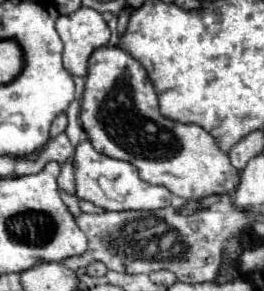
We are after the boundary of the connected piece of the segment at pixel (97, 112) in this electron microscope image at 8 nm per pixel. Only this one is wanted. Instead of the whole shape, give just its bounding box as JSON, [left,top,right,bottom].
[81,46,241,202]

